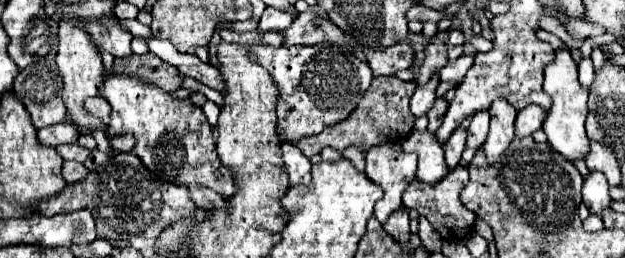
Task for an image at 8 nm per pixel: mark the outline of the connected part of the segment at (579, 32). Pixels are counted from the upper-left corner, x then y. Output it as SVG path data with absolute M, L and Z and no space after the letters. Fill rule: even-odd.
M569 18L569 26L567 26L567 32L573 36L573 38L595 38L599 34L605 34L605 28L600 24L589 24L585 20L575 20L575 18Z

